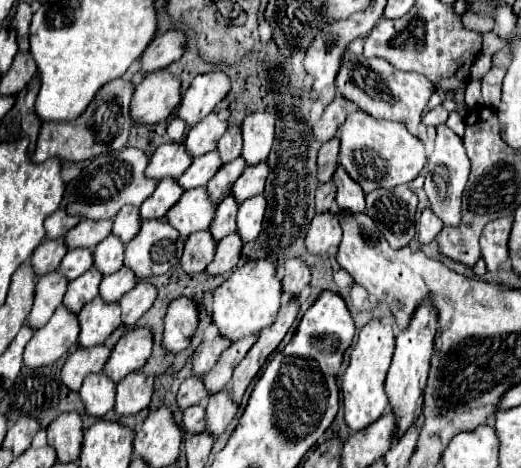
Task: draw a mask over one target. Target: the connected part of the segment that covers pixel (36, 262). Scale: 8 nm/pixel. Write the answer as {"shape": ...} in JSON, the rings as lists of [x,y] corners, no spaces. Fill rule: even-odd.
{"shape":[[[65,238],[43,240],[43,244],[39,244],[39,248],[35,248],[35,252],[31,256],[31,264],[33,264],[37,276],[43,276],[51,270],[57,270],[65,254],[67,254]]]}

